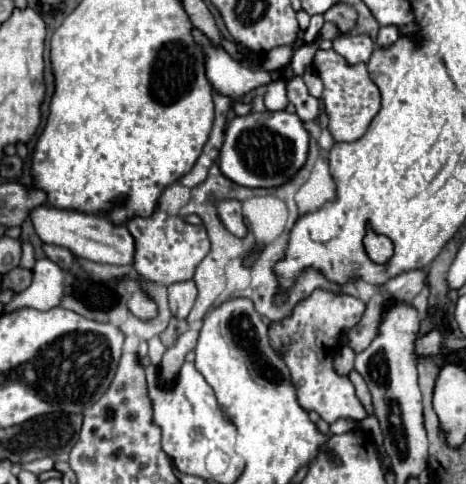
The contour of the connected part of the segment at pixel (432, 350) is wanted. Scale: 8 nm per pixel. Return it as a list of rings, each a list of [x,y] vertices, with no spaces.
[[[431,329],[431,333],[419,335],[415,341],[417,359],[435,357],[441,355],[441,351],[443,351],[443,333],[439,333],[439,329]]]

